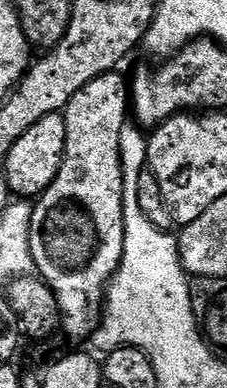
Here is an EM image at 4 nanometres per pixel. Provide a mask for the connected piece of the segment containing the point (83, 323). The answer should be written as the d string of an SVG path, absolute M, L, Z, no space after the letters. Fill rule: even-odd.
M111 72L100 75L99 78L92 80L72 96L71 102L68 103L64 111L66 120L66 154L62 157L62 167L56 176L56 180L52 180L52 184L37 199L30 218L30 251L34 256L36 270L42 281L46 282L54 290L54 293L58 295L58 306L62 309L60 326L63 331L66 329L66 334L70 338L89 339L94 331L98 329L100 325L99 319L104 313L107 287L109 287L110 281L114 278L114 274L117 273L118 266L123 262L122 257L128 248L126 221L122 211L122 200L124 197L124 187L122 185L124 133L122 134L122 129L126 126L126 118L128 122L128 107L131 105L132 95L128 89L127 79L122 79L118 74L120 73Z

